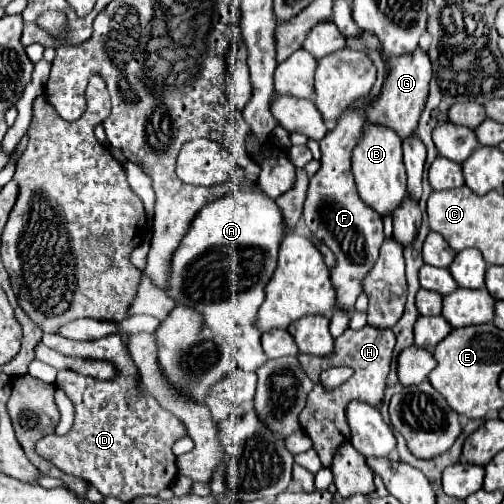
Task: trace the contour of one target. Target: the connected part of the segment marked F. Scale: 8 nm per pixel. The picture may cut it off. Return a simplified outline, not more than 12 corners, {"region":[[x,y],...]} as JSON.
{"region":[[346,109],[320,141],[304,215],[336,255],[336,309],[354,311],[384,241],[350,155],[366,117]]}

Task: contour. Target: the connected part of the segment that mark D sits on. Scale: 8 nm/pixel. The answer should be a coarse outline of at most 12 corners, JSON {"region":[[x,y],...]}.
{"region":[[44,335],[66,357],[108,361],[108,381],[59,370],[74,405],[38,455],[128,503],[176,477],[186,435],[150,395],[120,335]]}

